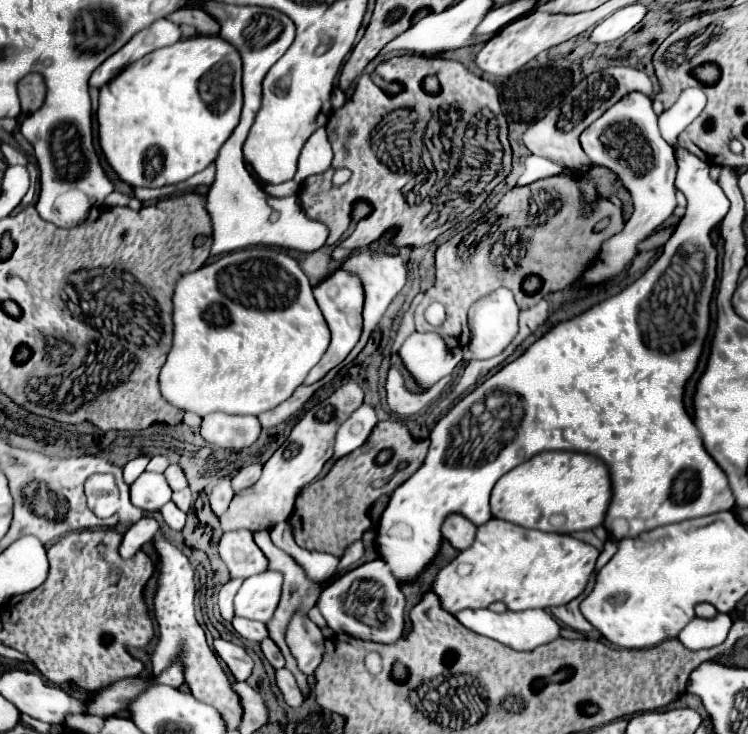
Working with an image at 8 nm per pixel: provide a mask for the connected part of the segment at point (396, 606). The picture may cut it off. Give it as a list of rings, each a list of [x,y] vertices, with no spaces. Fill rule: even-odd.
[[[382,561],[364,563],[346,575],[342,575],[332,585],[324,587],[318,599],[318,609],[334,633],[346,633],[356,639],[394,643],[404,631],[404,593],[394,579],[390,567]]]

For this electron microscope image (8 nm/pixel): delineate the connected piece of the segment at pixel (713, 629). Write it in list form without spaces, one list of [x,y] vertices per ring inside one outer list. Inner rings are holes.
[[[718,613],[712,619],[702,619],[702,617],[694,617],[678,635],[680,643],[690,649],[690,651],[698,651],[698,649],[710,649],[720,645],[726,635],[728,629],[732,625],[730,615],[726,613]]]

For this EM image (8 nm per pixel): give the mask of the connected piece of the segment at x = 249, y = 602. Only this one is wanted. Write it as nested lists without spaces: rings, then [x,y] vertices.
[[[262,571],[260,575],[252,575],[248,577],[240,591],[236,593],[236,599],[234,599],[234,609],[236,609],[236,615],[238,617],[246,617],[246,619],[256,619],[256,621],[262,621],[262,623],[268,623],[278,607],[278,601],[280,601],[280,591],[282,591],[282,581],[284,577],[278,573],[278,571]]]

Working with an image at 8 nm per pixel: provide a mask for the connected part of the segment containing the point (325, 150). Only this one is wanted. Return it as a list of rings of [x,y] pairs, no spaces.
[[[318,129],[302,149],[294,181],[302,183],[310,175],[328,171],[332,167],[332,159],[334,159],[334,151],[328,141],[328,133],[326,129]]]

